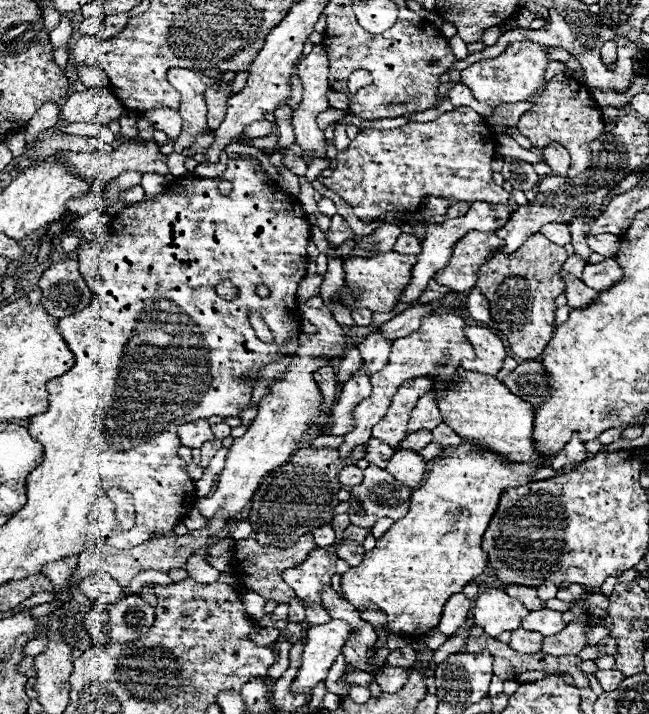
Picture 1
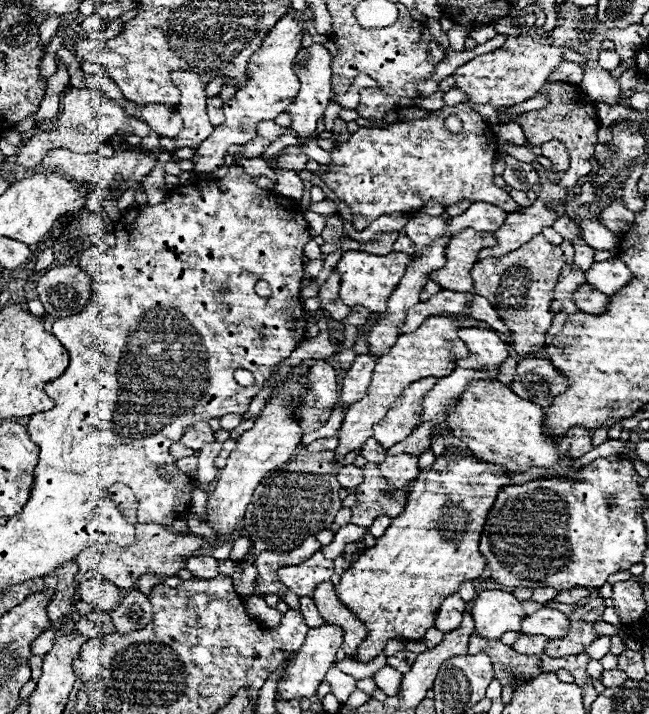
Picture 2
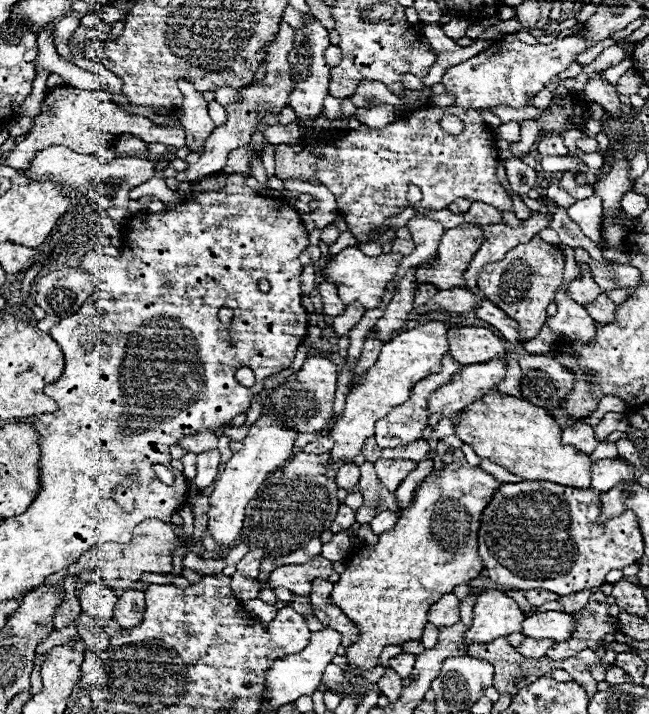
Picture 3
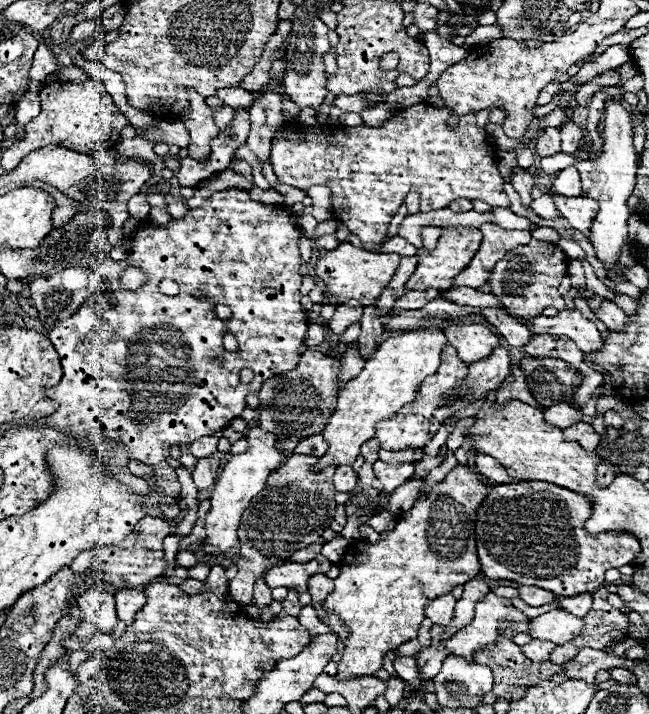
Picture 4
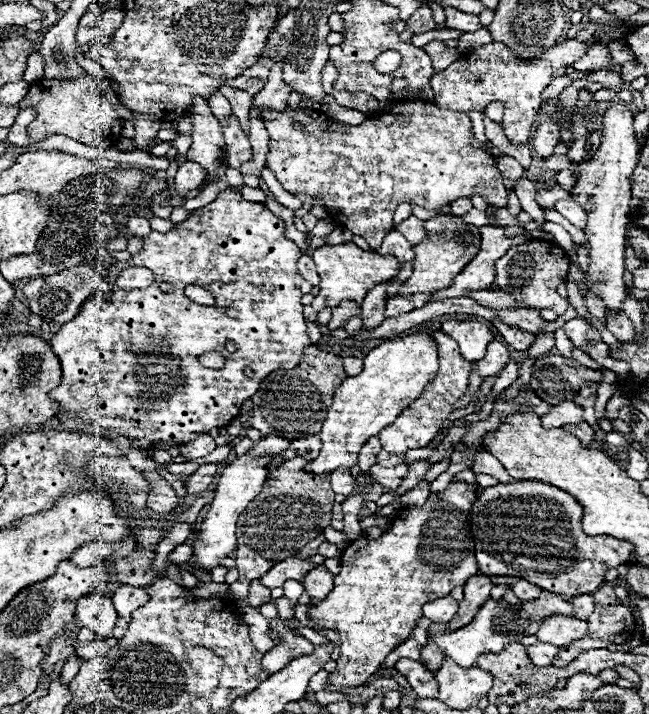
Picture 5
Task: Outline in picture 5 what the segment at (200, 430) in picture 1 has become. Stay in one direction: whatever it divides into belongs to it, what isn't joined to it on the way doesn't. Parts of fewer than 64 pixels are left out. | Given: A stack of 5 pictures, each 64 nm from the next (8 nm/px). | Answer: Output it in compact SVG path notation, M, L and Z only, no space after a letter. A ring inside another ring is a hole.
M202 434L202 436L198 436L196 440L192 440L192 442L188 442L188 444L182 444L182 446L180 446L180 454L186 456L188 460L196 460L196 458L208 456L210 452L214 452L214 448L216 448L214 438L212 438L210 434Z

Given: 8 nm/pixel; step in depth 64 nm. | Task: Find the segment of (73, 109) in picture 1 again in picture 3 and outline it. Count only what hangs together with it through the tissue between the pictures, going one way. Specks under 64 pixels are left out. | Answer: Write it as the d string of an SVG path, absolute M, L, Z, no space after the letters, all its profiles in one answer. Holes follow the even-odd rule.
M62 86L62 88L50 90L46 96L46 102L50 106L50 112L36 116L34 128L26 134L24 142L18 142L14 146L14 150L8 154L6 166L12 166L16 170L26 170L26 168L30 168L38 150L50 148L54 144L74 148L74 152L96 154L96 150L100 146L110 148L114 144L114 140L124 132L132 134L136 138L142 138L144 142L162 142L166 146L176 146L176 148L186 146L182 126L174 126L174 128L154 126L148 118L128 114L126 110L122 110L120 106L110 102L108 92L104 92L104 90L80 90L80 88L72 88L72 86Z

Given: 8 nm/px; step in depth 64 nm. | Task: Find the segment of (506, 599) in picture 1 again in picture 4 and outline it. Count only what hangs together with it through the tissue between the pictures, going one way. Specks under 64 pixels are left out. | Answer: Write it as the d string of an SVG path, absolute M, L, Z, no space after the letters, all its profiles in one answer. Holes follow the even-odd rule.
M490 592L476 604L472 624L444 644L454 652L454 656L472 662L472 654L484 646L496 644L498 636L512 638L520 632L528 634L528 618L522 612L494 612L494 594Z

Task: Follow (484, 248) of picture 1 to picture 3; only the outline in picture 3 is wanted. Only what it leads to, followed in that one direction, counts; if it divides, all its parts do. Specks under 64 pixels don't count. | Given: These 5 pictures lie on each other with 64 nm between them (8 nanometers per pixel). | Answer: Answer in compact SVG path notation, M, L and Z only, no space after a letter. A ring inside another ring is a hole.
M456 226L446 230L438 246L438 262L430 268L420 268L416 278L420 284L434 284L438 290L466 288L464 272L474 258L474 252L486 240L484 232L476 226Z

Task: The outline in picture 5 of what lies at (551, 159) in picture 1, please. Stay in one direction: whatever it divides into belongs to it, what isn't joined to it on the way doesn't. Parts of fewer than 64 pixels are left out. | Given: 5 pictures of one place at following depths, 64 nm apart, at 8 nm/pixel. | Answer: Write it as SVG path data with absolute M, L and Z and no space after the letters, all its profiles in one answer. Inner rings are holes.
M552 120L548 122L542 122L536 130L534 130L534 140L532 140L532 146L534 146L534 152L542 158L546 156L552 156L554 152L554 146L560 142L560 132L558 132L558 124L554 124Z

